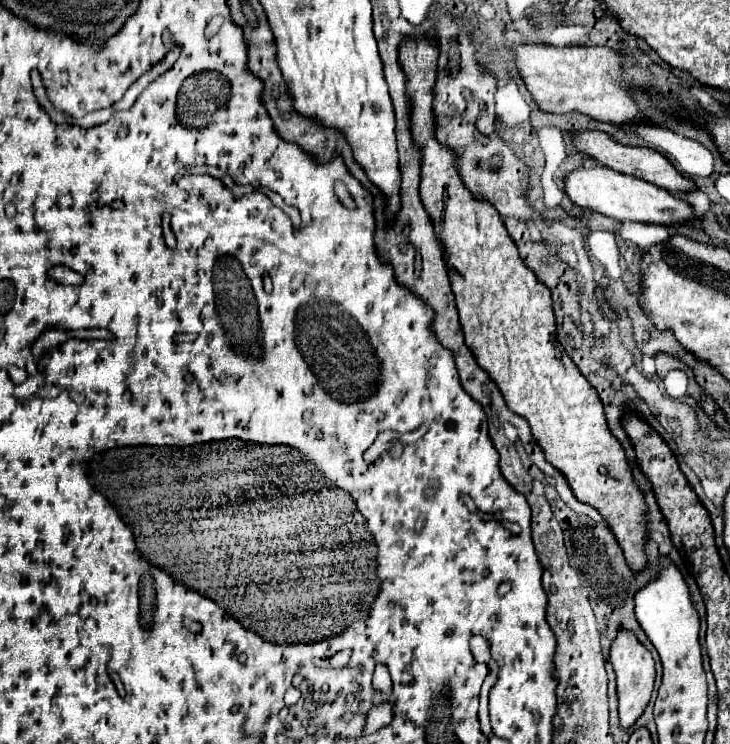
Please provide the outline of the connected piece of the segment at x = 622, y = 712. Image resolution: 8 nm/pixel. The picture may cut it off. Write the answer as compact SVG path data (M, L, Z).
M619 632L617 640L611 644L611 664L617 676L617 696L619 696L619 720L623 728L633 726L633 722L643 714L649 704L651 690L655 684L655 662L649 650L635 638L633 632Z

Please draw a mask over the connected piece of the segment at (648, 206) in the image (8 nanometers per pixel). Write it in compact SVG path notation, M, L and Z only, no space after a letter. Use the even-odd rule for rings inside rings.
M579 168L567 174L565 178L565 192L569 198L585 208L591 208L603 216L615 218L615 220L629 220L629 222L641 222L641 224L681 224L689 226L695 218L695 210L685 200L673 196L671 192L657 188L645 180L639 180L629 174L615 172L611 168Z

